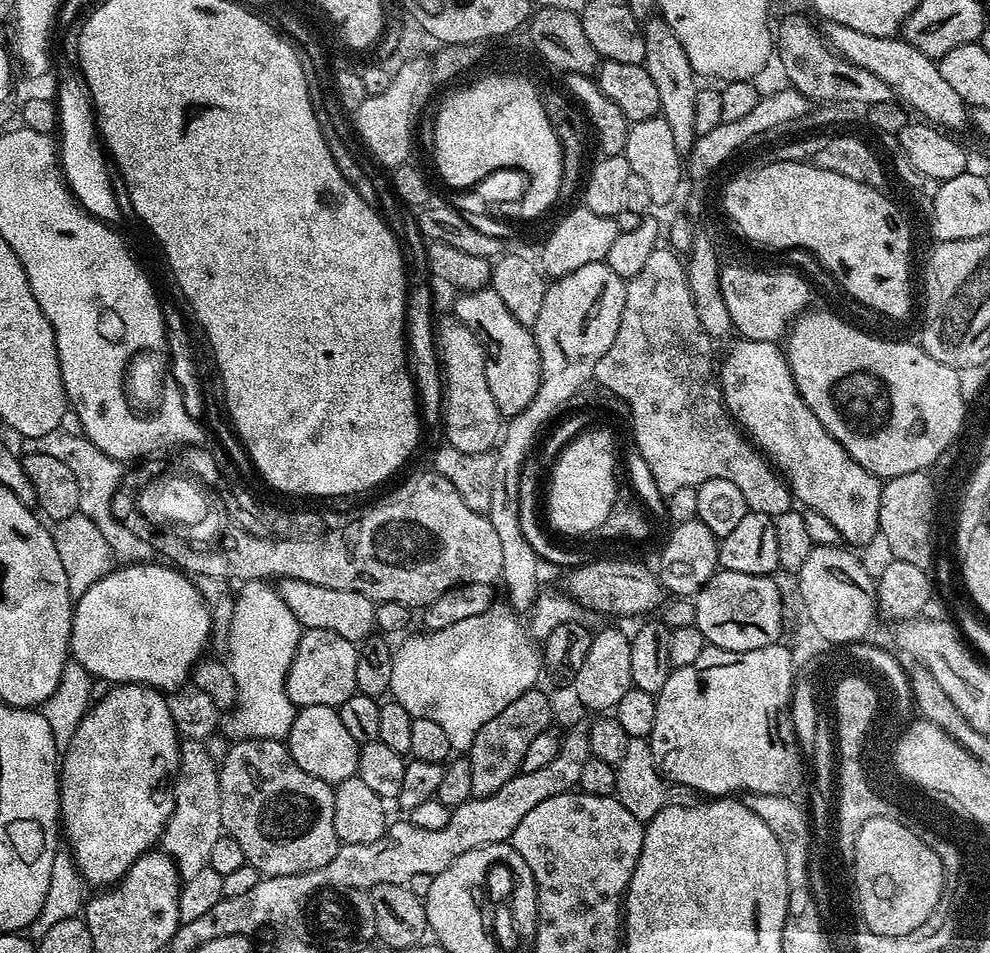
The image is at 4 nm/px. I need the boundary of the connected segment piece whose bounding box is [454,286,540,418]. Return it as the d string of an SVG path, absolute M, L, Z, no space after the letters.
M491 286L479 288L477 292L466 292L455 298L456 319L462 321L484 347L486 382L490 382L490 394L494 394L494 402L501 417L507 418L526 410L526 406L530 406L534 399L534 394L538 394L540 381L540 355L531 327L514 318Z

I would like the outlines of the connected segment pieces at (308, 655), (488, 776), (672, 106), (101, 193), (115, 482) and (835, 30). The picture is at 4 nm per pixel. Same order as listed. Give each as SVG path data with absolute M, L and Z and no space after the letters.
M305 628L300 634L298 650L290 662L284 689L297 709L306 706L330 706L339 709L346 698L357 692L354 682L357 670L358 648L353 641L342 638L342 634L334 634L334 630Z
M539 687L526 690L526 694L518 694L506 710L500 711L496 717L490 718L482 730L474 738L474 742L466 753L466 758L470 762L470 775L473 797L492 796L510 778L514 778L520 772L522 758L526 755L526 750L530 747L530 741L538 734L549 731L552 720L552 704L548 701L548 696L540 692Z
M659 14L652 16L651 19L643 21L642 27L646 42L643 65L650 74L650 82L654 82L654 90L658 90L659 115L664 117L666 126L670 126L674 146L678 146L682 154L691 153L697 137L694 130L694 102L700 93L698 83L696 84L697 72L692 68L682 42L678 42L674 30L670 30L663 16Z
M72 67L64 69L60 74L58 88L57 125L58 155L65 180L76 197L76 201L85 211L96 219L107 224L116 224L122 214L116 194L112 188L112 175L103 145L98 141L98 129L95 125L95 109L91 104L83 81L76 75Z
M60 429L38 438L23 437L19 443L18 450L21 455L26 453L53 455L73 471L74 478L78 481L79 513L86 515L96 524L98 531L110 546L113 557L119 563L135 563L143 557L141 554L142 550L144 551L144 543L115 518L111 508L114 494L125 473L121 461L102 453L102 450L98 450L84 434L69 434Z
M831 22L825 23L822 31L824 39L838 55L856 66L862 66L862 70L870 70L870 74L882 78L882 82L890 86L893 97L915 115L917 112L920 115L917 117L952 132L967 127L970 120L968 106L942 76L939 63L922 54L922 50L910 46L904 39L896 36L861 34L859 30L850 30L850 26Z

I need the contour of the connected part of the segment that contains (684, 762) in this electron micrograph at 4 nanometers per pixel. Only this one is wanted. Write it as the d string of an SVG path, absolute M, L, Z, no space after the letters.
M777 642L762 646L762 650L745 652L705 646L690 666L673 668L666 686L655 693L654 730L650 737L656 769L665 781L705 792L703 795L708 798L728 798L739 788L779 796L795 793L804 776L804 764L800 761L802 749L792 725L792 650L782 645Z

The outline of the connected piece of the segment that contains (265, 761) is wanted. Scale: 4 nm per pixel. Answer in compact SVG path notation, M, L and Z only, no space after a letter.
M238 740L229 743L228 753L218 764L220 773L220 805L222 806L222 822L224 823L224 832L242 846L242 854L245 861L254 866L261 874L266 876L285 876L286 874L306 874L310 870L322 870L326 862L334 858L340 849L340 839L334 830L334 788L333 785L322 782L322 778L314 778L314 774L306 774L306 770L299 768L290 754L287 743L284 740Z

